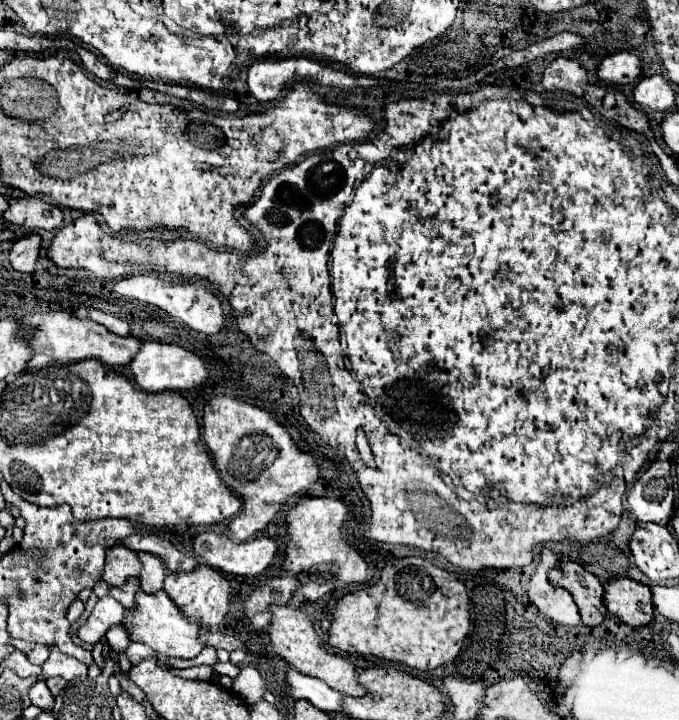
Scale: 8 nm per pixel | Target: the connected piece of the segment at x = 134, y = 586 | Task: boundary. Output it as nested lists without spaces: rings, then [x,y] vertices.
[[[129,580],[125,586],[121,586],[121,588],[111,588],[111,596],[117,600],[117,602],[121,602],[127,610],[135,610],[135,606],[137,606],[137,600],[135,600],[135,596],[137,596],[137,592],[141,590],[141,586],[139,586],[139,580]]]

